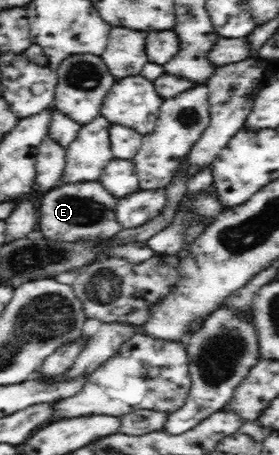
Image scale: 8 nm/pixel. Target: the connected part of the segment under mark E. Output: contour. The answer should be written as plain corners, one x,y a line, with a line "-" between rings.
99,180
60,185
46,192
42,199
40,231
44,237
54,241
109,240
123,228
114,213
116,203
118,198
106,190

